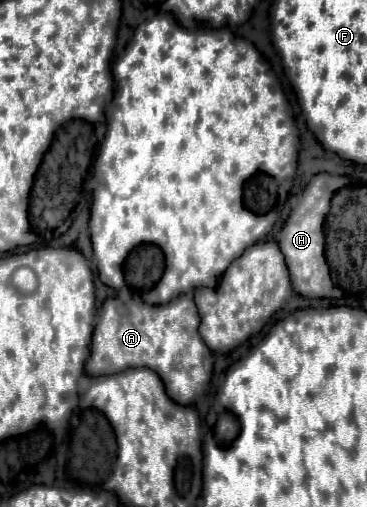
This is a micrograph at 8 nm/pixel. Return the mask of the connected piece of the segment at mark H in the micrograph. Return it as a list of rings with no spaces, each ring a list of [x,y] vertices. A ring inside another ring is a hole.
[[[318,174],[311,179],[305,187],[306,189],[300,194],[288,198],[293,206],[287,222],[283,224],[281,232],[277,234],[277,242],[285,256],[285,264],[289,268],[291,286],[303,298],[327,298],[333,290],[329,268],[327,268],[327,262],[323,256],[323,246],[325,246],[323,226],[335,192],[348,185],[349,182],[350,179],[347,176]]]

